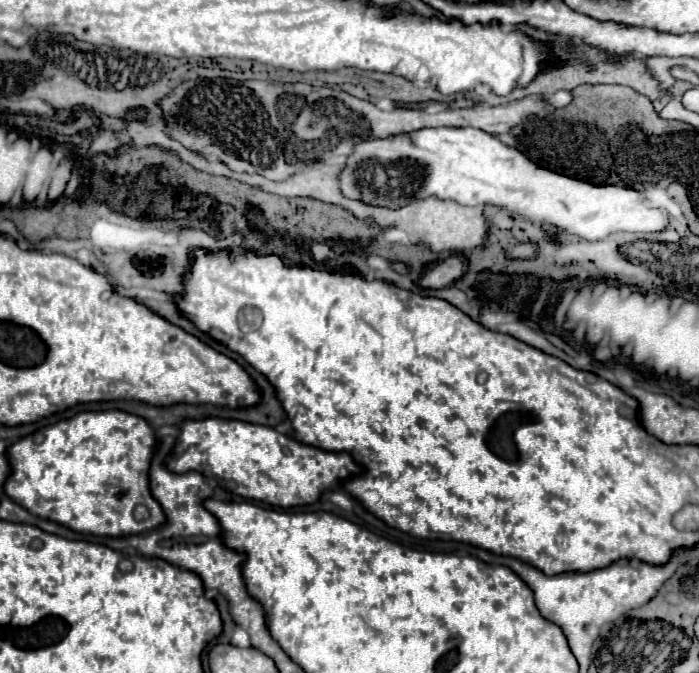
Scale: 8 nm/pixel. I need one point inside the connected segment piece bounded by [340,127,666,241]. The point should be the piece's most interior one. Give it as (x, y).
(467, 165)

